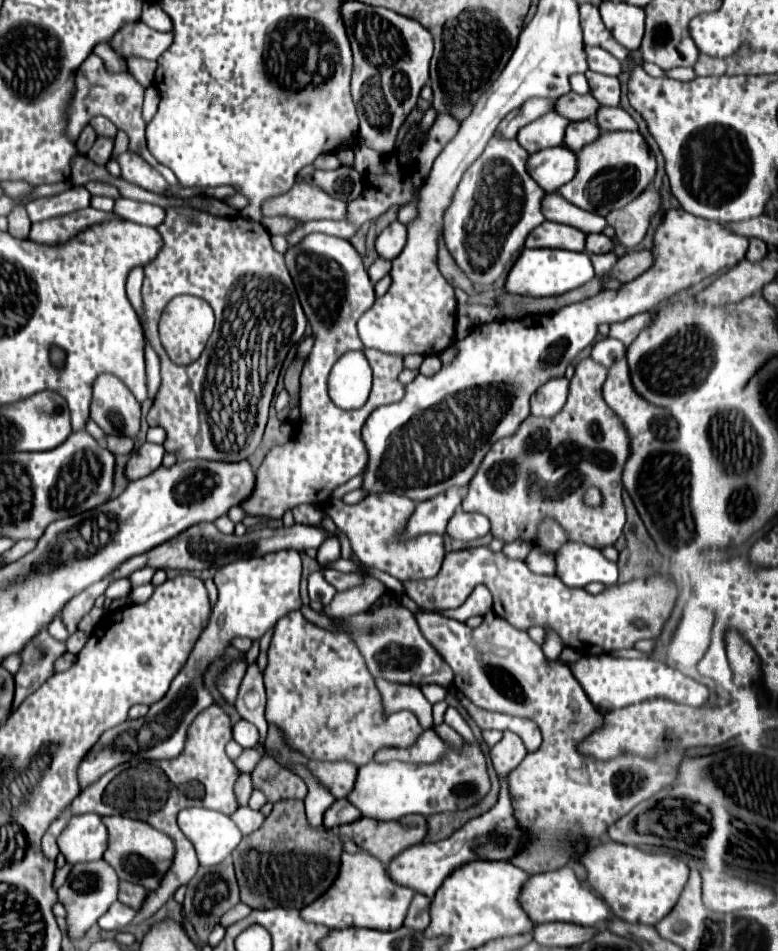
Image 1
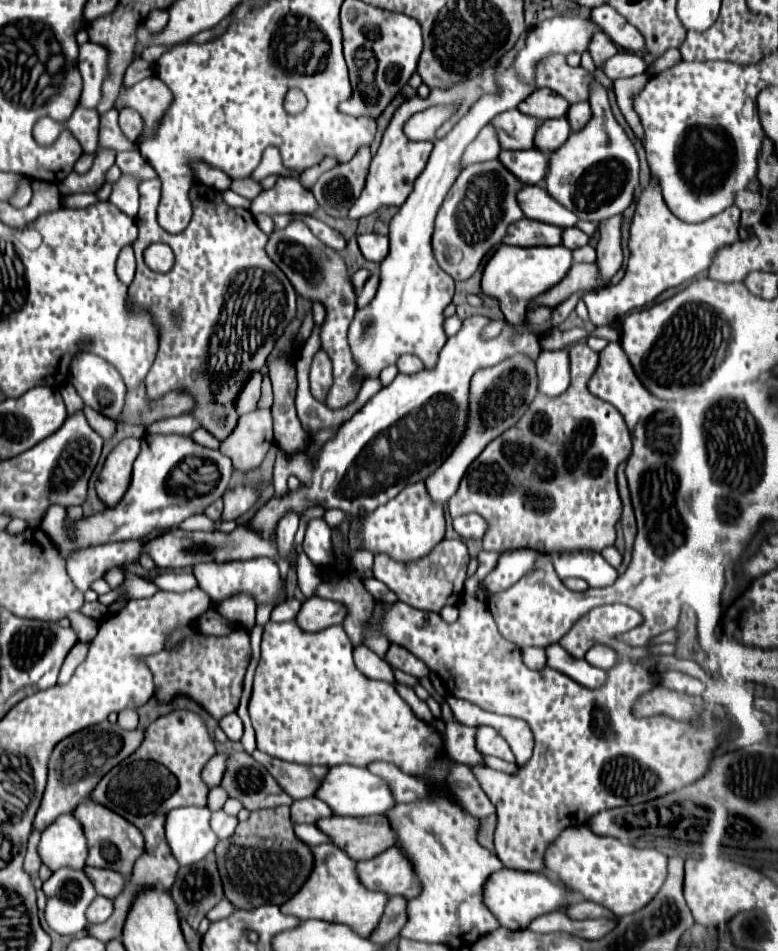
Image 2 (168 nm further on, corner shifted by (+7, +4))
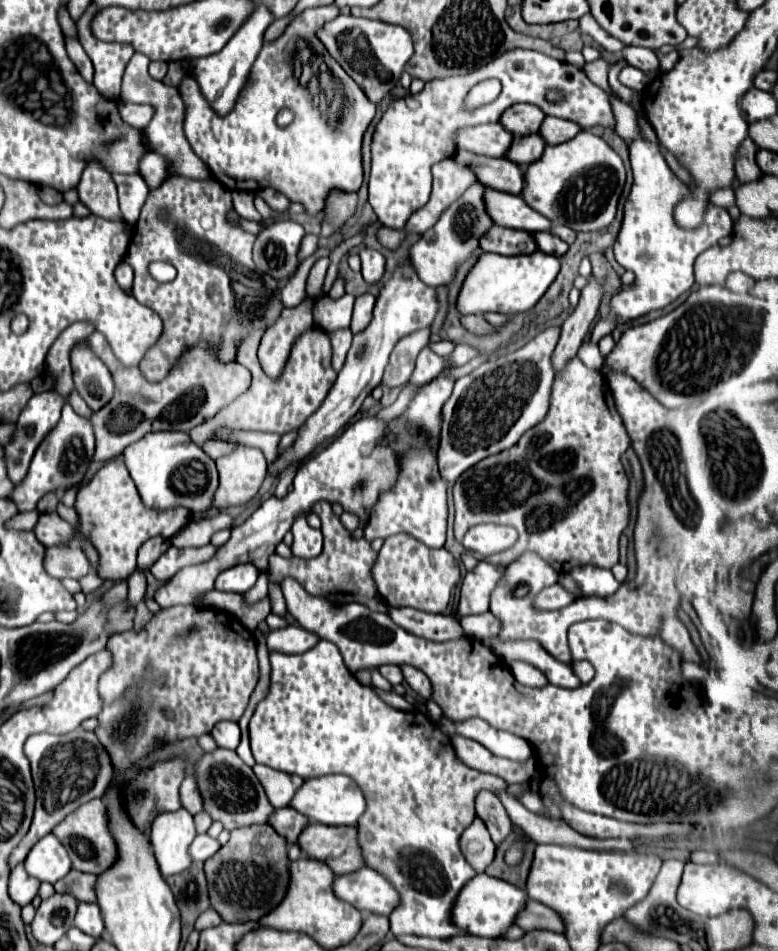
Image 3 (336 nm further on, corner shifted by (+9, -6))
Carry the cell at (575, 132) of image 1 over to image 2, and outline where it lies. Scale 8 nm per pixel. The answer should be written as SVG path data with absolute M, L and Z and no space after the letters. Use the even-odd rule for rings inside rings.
M556 118L556 120L544 120L540 124L540 130L536 130L536 146L538 150L544 152L554 152L558 150L570 136L570 124L566 118Z

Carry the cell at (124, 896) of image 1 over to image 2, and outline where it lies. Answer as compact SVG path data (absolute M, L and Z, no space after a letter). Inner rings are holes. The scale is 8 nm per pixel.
M84 866L84 872L88 874L88 878L92 878L92 884L96 886L96 892L100 896L106 896L110 900L114 900L122 890L124 890L124 876L116 874L112 870L100 870L100 868L90 868Z

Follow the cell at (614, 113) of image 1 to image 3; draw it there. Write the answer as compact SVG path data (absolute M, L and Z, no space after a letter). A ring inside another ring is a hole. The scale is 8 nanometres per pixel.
M546 118L546 124L542 124L542 136L550 140L550 144L562 144L568 142L578 134L580 126L572 120L564 118Z

